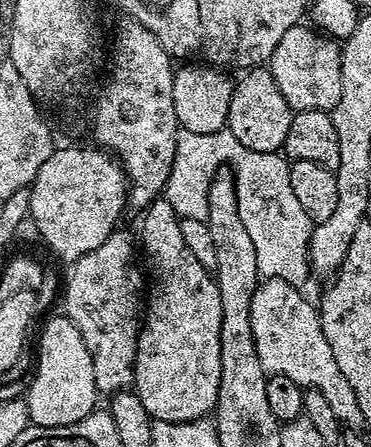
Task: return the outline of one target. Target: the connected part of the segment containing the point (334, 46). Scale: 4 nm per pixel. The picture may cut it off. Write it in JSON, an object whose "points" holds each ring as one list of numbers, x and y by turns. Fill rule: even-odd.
{"points":[[296,26,285,30,281,42,273,50,269,67,281,98,289,102,292,113,305,110,330,112,341,102,342,47,328,35,320,34,314,27]]}

